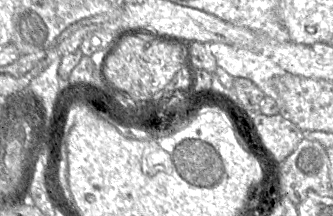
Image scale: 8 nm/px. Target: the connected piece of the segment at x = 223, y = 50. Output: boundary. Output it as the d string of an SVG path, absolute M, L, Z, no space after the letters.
M223 43L209 44L218 67L234 78L251 80L266 95L275 100L280 113L285 116L284 102L274 87L274 78L287 72L270 58L250 50Z

